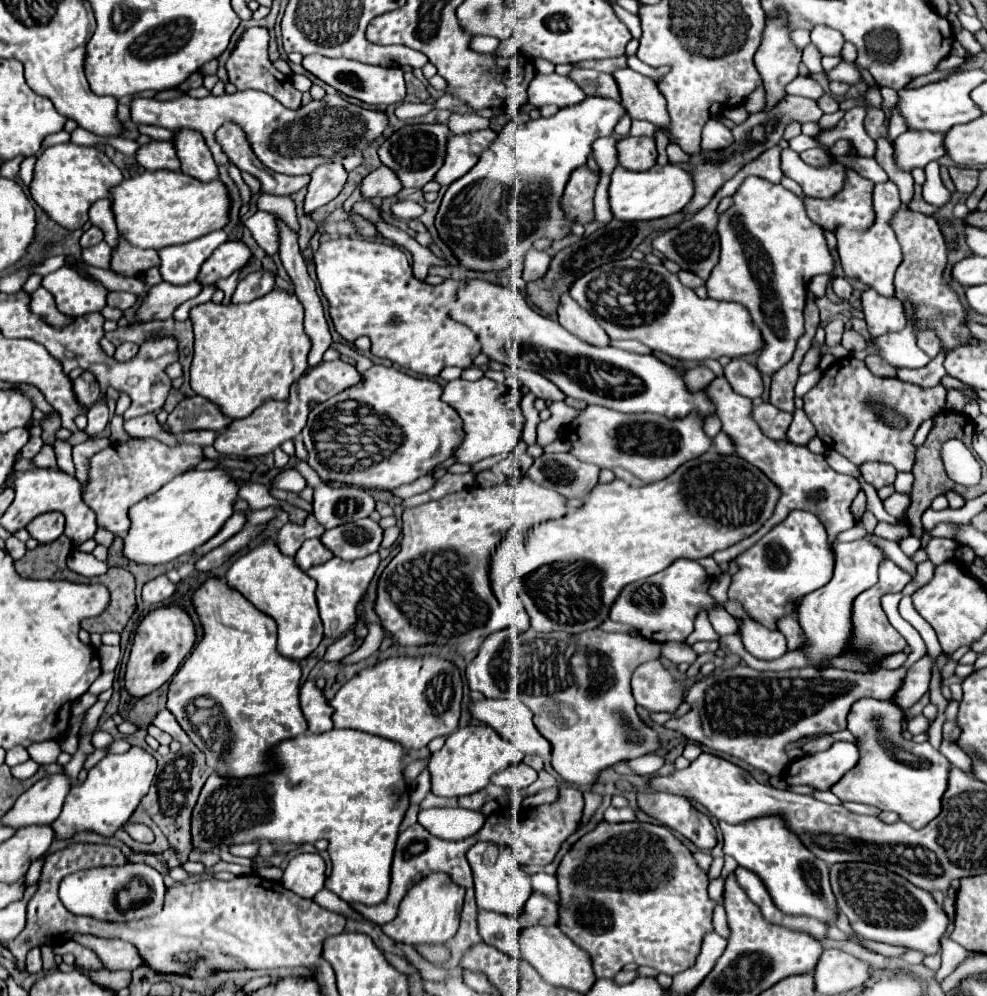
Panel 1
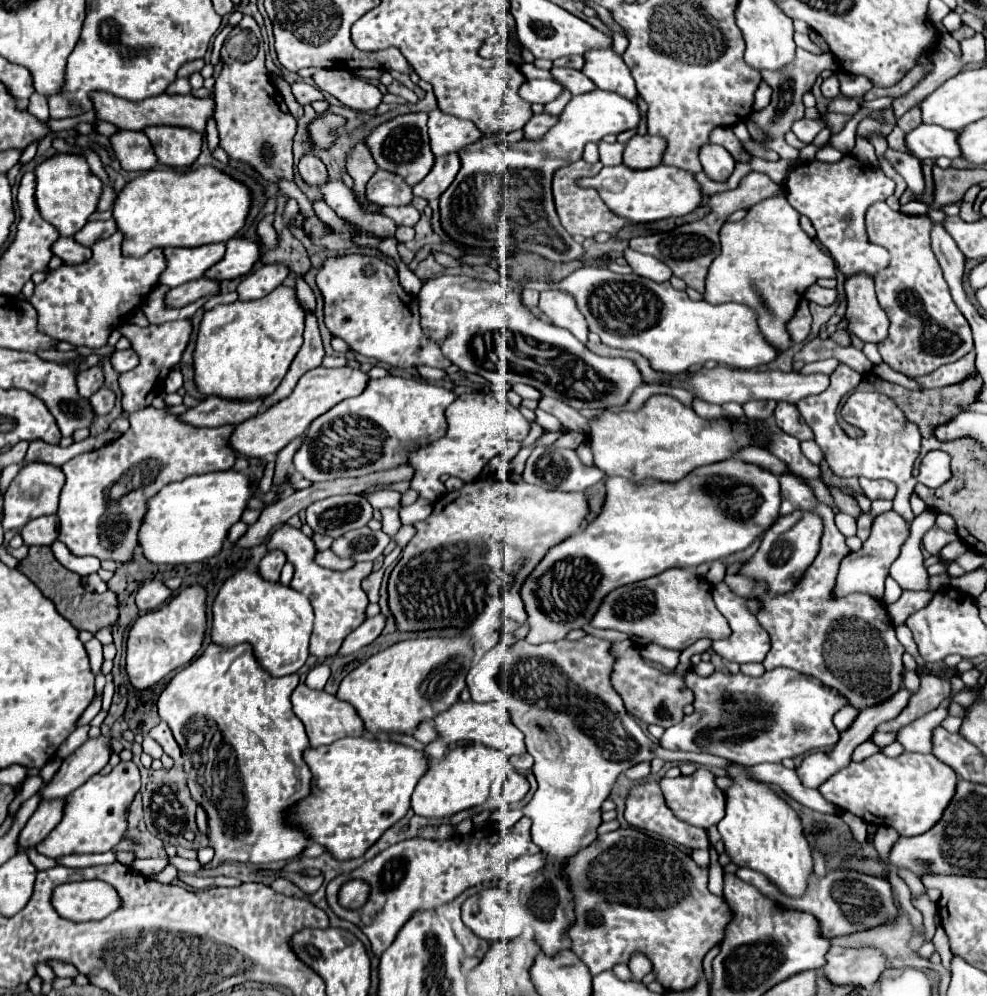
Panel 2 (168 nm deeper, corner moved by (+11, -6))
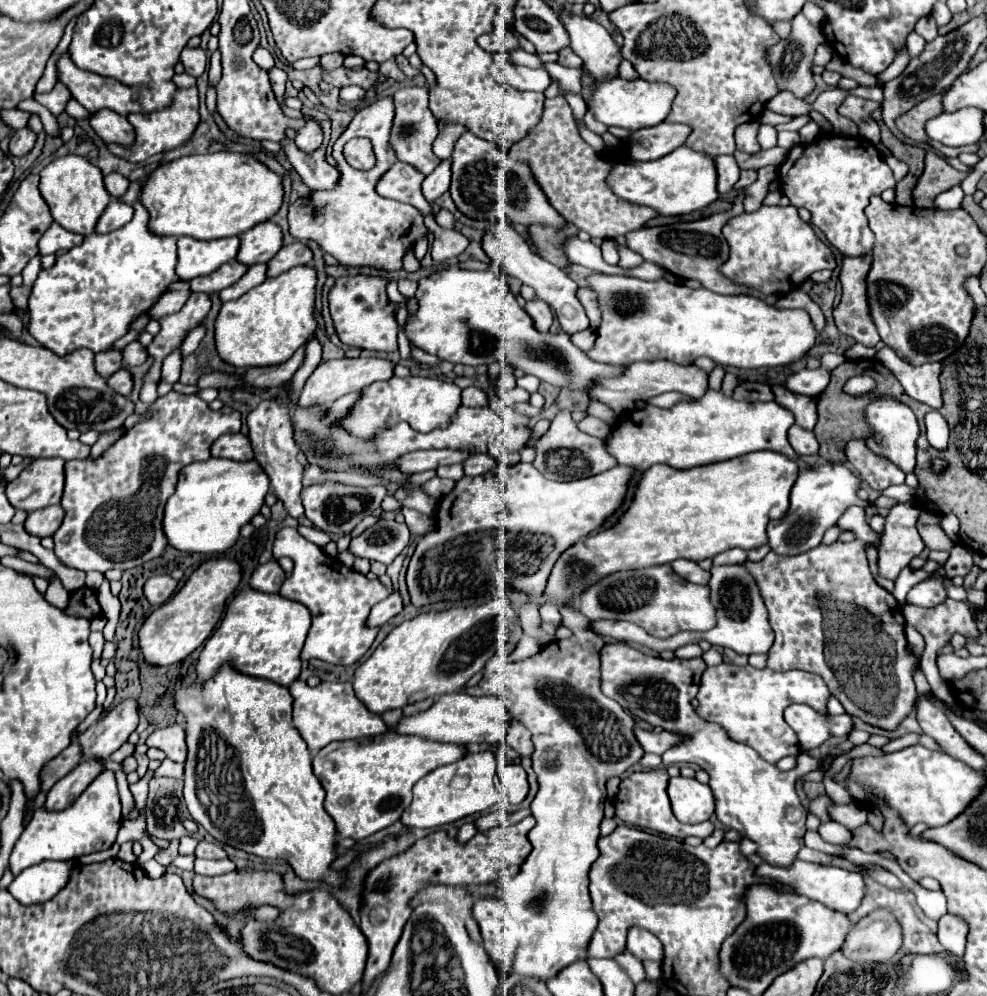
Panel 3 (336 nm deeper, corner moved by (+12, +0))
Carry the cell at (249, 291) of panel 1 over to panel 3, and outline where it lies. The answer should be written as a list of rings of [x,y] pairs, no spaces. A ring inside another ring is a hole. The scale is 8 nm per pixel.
[[[302,242],[286,244],[280,248],[280,252],[272,260],[268,260],[266,278],[276,278],[294,266],[304,266],[310,262],[312,262],[312,252]]]

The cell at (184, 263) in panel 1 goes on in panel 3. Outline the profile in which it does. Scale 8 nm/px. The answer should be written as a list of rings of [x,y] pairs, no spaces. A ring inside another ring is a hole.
[[[178,238],[178,264],[176,274],[180,280],[188,282],[196,276],[214,272],[218,266],[234,260],[240,240],[220,238],[220,240],[192,240]]]

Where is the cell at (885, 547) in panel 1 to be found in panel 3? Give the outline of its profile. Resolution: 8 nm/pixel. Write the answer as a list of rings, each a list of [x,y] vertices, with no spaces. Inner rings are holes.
[[[936,570],[936,574],[920,584],[916,584],[910,592],[908,592],[908,598],[906,602],[908,604],[916,604],[916,606],[924,606],[924,608],[930,608],[930,606],[936,606],[940,604],[944,598],[946,598],[946,592],[944,592],[944,586],[942,582],[938,580],[938,576],[944,576],[944,570]]]

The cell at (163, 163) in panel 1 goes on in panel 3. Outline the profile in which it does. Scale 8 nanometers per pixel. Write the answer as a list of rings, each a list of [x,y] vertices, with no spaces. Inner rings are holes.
[[[112,110],[92,114],[90,126],[106,144],[118,144],[122,148],[130,148],[136,140],[136,132],[134,132],[132,124],[124,116],[116,114]]]

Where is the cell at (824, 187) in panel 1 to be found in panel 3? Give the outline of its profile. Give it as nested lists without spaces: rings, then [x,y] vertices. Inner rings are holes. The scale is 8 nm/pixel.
[[[832,136],[808,146],[798,144],[788,152],[788,160],[778,168],[778,176],[790,204],[806,208],[812,214],[812,224],[824,232],[828,242],[842,256],[864,256],[872,252],[874,234],[868,228],[864,208],[870,196],[894,188],[896,180],[890,166],[868,140],[860,136]]]

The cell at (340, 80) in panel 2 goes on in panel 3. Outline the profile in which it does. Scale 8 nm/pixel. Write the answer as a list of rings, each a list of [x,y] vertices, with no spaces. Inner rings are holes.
[[[360,86],[342,88],[342,100],[346,100],[346,102],[360,102],[360,100],[364,100],[364,96],[366,96],[366,90]]]

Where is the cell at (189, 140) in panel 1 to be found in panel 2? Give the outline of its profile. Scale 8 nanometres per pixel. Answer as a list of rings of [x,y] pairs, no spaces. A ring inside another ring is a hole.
[[[147,126],[143,132],[151,140],[157,160],[175,170],[189,168],[201,154],[203,134],[197,134],[195,130],[181,130],[179,126]]]

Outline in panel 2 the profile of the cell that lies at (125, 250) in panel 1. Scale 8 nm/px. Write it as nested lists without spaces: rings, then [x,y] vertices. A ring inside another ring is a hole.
[[[115,232],[107,240],[101,240],[91,246],[93,254],[89,260],[81,264],[61,264],[55,270],[49,270],[47,278],[35,286],[33,296],[29,302],[37,310],[37,326],[43,334],[51,336],[53,340],[59,342],[69,342],[77,348],[103,348],[107,346],[107,338],[119,324],[123,324],[133,310],[137,310],[143,300],[149,296],[149,292],[159,284],[159,276],[165,270],[165,254],[161,248],[155,248],[147,252],[145,256],[125,256],[121,252],[123,244],[123,234]]]

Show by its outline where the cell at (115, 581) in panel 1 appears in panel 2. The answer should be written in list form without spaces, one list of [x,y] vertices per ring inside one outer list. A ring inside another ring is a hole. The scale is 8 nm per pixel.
[[[33,546],[29,548],[29,556],[25,560],[21,560],[19,570],[43,592],[45,598],[49,598],[51,602],[55,602],[57,612],[67,618],[77,630],[89,630],[89,632],[97,632],[105,626],[113,626],[113,622],[119,616],[119,608],[117,608],[117,596],[107,590],[103,594],[97,592],[89,592],[83,588],[81,584],[81,576],[67,570],[65,566],[61,566],[55,558],[49,546]]]

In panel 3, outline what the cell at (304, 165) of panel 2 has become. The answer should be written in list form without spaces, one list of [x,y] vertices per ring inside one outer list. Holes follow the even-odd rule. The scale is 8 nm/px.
[[[306,122],[306,126],[296,134],[296,146],[302,152],[314,152],[322,144],[322,130],[316,122]]]

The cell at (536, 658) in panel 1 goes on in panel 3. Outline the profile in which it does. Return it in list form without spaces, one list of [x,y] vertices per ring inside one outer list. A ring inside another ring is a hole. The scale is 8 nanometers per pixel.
[[[562,608],[560,614],[562,614],[562,624],[572,630],[572,636],[570,636],[570,638],[566,638],[566,640],[554,640],[554,642],[542,646],[540,652],[536,652],[534,656],[530,656],[530,658],[526,658],[526,660],[518,660],[518,662],[510,662],[508,658],[504,658],[504,656],[500,656],[500,654],[494,654],[494,656],[486,662],[486,666],[484,666],[484,676],[482,676],[482,680],[480,680],[474,688],[468,688],[468,690],[466,690],[466,692],[472,694],[472,696],[486,696],[486,694],[500,696],[500,698],[504,700],[504,704],[506,704],[510,716],[512,716],[514,720],[518,720],[522,726],[526,726],[526,728],[530,730],[530,734],[532,734],[532,742],[534,742],[532,768],[534,768],[534,772],[536,772],[536,776],[538,776],[538,786],[540,786],[536,798],[534,798],[532,804],[530,804],[532,816],[536,818],[536,826],[530,830],[528,838],[530,838],[530,842],[532,842],[534,848],[532,848],[530,856],[526,858],[526,862],[522,864],[520,874],[514,876],[514,878],[506,884],[506,888],[504,888],[504,904],[508,906],[508,910],[512,912],[512,916],[520,918],[520,920],[526,924],[526,936],[524,936],[524,940],[522,940],[522,942],[526,942],[526,944],[520,944],[520,946],[516,948],[514,962],[512,962],[512,970],[518,972],[518,974],[524,974],[524,976],[538,976],[538,978],[542,978],[542,980],[548,980],[548,978],[556,976],[564,966],[568,966],[568,964],[572,964],[572,962],[576,962],[576,960],[586,958],[588,940],[592,938],[592,932],[594,932],[594,928],[596,928],[596,924],[598,924],[596,914],[592,912],[592,902],[590,902],[590,894],[588,894],[588,868],[592,866],[592,862],[594,862],[594,860],[598,858],[598,854],[600,854],[598,848],[596,848],[596,840],[598,840],[598,836],[600,836],[600,828],[598,828],[598,826],[600,826],[600,820],[604,818],[604,814],[602,814],[602,810],[598,810],[598,808],[600,808],[600,804],[602,804],[602,800],[604,800],[604,796],[606,796],[606,782],[608,782],[612,776],[622,776],[622,774],[624,774],[630,766],[634,766],[634,764],[642,758],[642,754],[644,754],[642,746],[638,744],[638,740],[636,740],[636,736],[634,736],[634,718],[632,718],[616,700],[606,698],[606,696],[602,694],[602,690],[600,690],[600,650],[602,650],[602,646],[604,646],[602,636],[598,636],[596,632],[590,630],[590,626],[588,626],[590,620],[588,620],[586,616],[582,616],[578,610]]]

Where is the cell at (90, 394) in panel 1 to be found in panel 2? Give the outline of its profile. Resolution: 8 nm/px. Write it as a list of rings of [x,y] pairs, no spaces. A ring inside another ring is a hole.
[[[93,366],[93,368],[87,368],[79,374],[77,378],[77,388],[79,388],[79,394],[89,398],[91,394],[95,394],[105,382],[105,374],[103,374],[103,368],[101,366]]]

